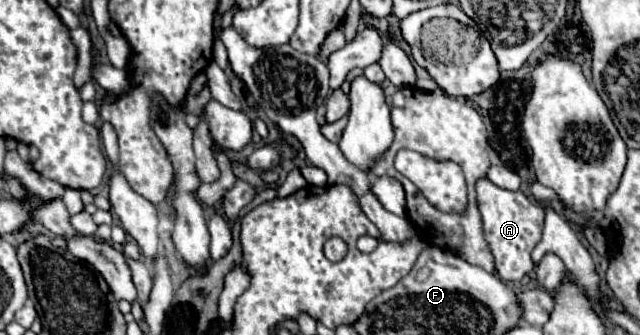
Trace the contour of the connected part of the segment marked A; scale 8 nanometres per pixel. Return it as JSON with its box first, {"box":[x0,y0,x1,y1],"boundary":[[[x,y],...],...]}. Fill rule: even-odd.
{"box":[476,178,546,282],"boundary":[[[480,178],[476,182],[476,192],[478,192],[478,210],[482,214],[484,238],[494,256],[496,272],[504,282],[518,282],[534,268],[532,250],[540,242],[540,226],[546,210],[520,190],[518,192],[502,190],[488,178]]]}

